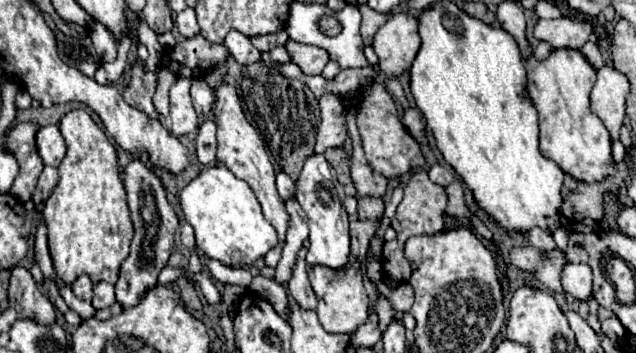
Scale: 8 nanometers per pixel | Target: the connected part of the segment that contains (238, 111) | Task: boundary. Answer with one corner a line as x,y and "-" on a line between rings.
222,84
218,90
216,90
216,102
214,102
214,122
218,126
218,154
216,158
220,162
226,164
226,168
242,178
244,182
248,182
262,206
262,212
264,216
270,220
270,224
276,228
278,232
278,244
264,256
264,262
266,266
276,266
278,260
280,260
280,254
282,254
282,248
284,248
284,236
286,236
286,230
288,230
288,212
284,208
284,200
280,198
278,190
276,190
276,184
274,184
274,166
270,162
270,156
268,156
268,148
264,144
264,140
260,138
260,134
248,124
244,112
242,112
242,106
240,106
240,98
238,98
238,92
232,84

